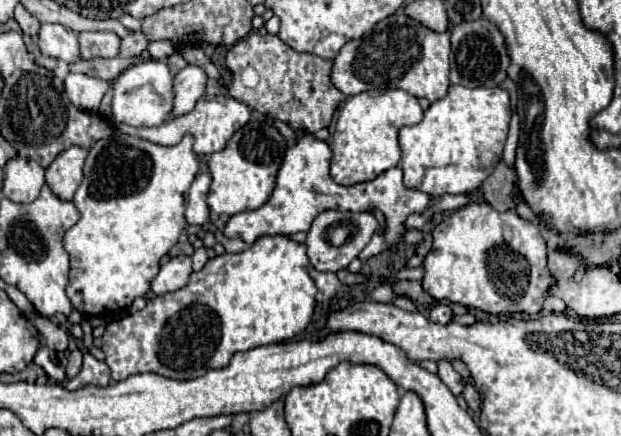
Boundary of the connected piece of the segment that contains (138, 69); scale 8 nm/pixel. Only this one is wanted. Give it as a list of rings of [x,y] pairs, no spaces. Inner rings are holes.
[[[138,60],[134,66],[124,70],[120,74],[112,88],[114,88],[114,100],[112,100],[112,114],[116,122],[126,122],[130,126],[160,126],[172,116],[172,104],[174,104],[174,74],[170,72],[170,66],[162,60]]]

